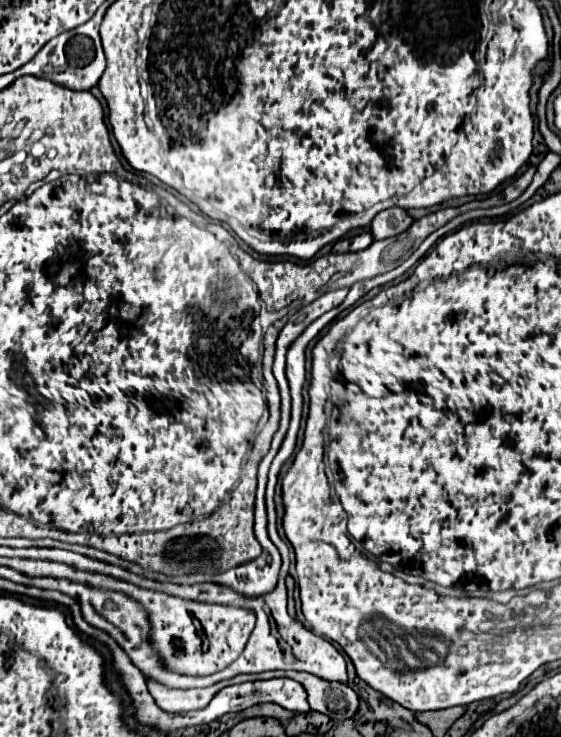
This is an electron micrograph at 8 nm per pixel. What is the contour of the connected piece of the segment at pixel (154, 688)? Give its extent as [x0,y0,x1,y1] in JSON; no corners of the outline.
[147,678,231,712]

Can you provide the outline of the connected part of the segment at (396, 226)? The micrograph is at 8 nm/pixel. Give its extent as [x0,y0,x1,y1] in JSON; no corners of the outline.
[371,208,413,240]

